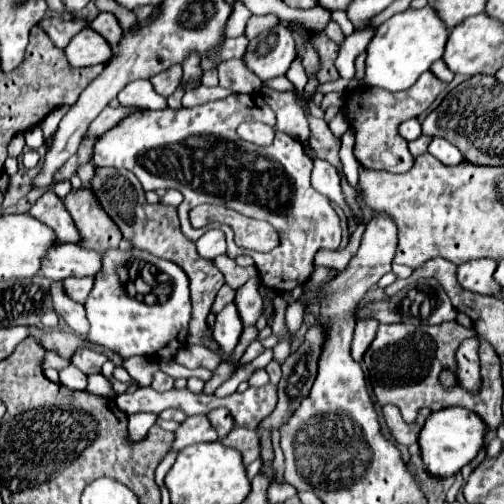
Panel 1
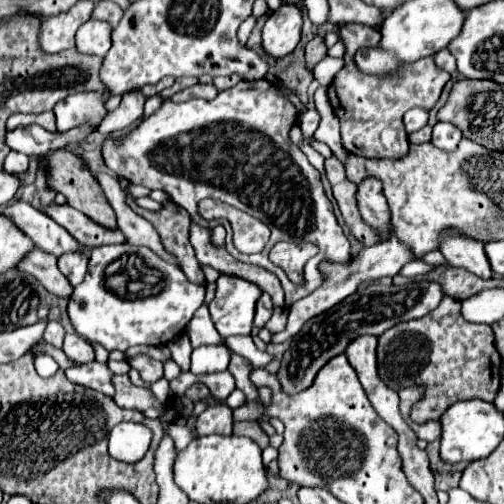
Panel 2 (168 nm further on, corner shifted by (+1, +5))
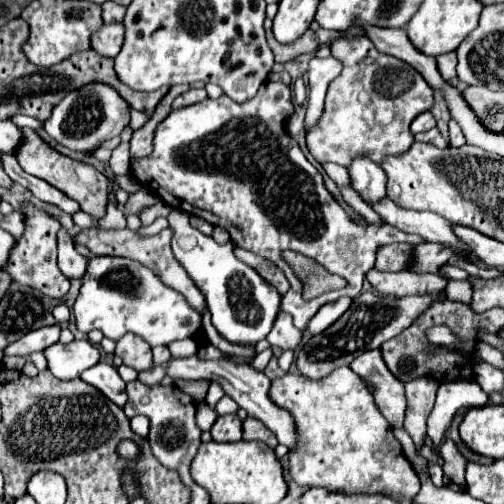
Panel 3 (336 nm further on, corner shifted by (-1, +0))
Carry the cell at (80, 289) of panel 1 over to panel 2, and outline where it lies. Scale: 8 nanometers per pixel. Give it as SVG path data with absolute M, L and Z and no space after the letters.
M79 252L63 254L63 258L59 258L59 270L67 276L67 280L73 286L77 286L83 282L83 278L87 274L87 260L89 260L89 256L79 254Z

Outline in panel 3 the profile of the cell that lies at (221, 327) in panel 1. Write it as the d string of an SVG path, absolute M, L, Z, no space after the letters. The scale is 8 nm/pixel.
M171 209L167 221L169 229L173 231L173 255L185 267L189 277L197 281L199 289L203 289L203 295L211 309L213 327L219 331L219 335L233 343L257 343L265 339L279 311L279 293L233 255L233 243L219 245L213 241L213 237L207 237L193 229L185 211Z

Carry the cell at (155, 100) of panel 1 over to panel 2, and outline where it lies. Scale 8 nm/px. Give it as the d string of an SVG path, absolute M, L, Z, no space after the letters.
M127 92L123 94L121 106L107 114L107 118L101 122L97 128L101 134L109 136L111 132L123 132L135 126L135 122L143 116L143 106L145 106L145 96L139 92Z

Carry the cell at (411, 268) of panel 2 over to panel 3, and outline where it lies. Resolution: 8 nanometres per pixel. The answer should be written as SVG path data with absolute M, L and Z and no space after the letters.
M443 265L441 269L439 269L439 273L445 277L445 279L467 279L469 275L463 271L463 269L457 269L457 267L451 267L451 265Z

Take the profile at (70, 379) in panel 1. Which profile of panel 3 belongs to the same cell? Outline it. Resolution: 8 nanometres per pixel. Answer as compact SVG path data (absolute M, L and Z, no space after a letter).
M99 361L97 365L93 365L91 369L81 373L81 379L89 385L93 385L95 389L99 389L107 399L111 399L115 405L123 407L127 393L125 393L125 381L119 377L117 369L109 363Z

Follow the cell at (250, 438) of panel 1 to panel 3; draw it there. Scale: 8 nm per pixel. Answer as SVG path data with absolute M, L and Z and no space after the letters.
M247 417L243 421L243 439L245 441L263 441L271 449L275 449L279 443L277 437L273 435L273 431L269 431L263 423L257 423L257 419L253 419L253 417Z

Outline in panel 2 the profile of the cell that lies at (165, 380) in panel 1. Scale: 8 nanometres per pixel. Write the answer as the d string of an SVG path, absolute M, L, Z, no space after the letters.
M137 354L137 356L129 358L129 364L131 364L131 368L135 368L141 374L141 378L145 382L153 384L163 376L163 364L159 360L149 358L147 354Z

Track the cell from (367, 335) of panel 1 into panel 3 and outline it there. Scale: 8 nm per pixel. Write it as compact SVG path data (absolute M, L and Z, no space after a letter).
M373 349L359 355L349 365L361 379L373 387L375 405L393 429L403 429L405 419L405 391L403 383L387 369L381 351Z

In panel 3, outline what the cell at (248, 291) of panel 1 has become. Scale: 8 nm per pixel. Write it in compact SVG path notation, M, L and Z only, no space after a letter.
M279 311L271 333L267 335L267 341L271 345L277 345L281 349L295 349L301 341L301 331L293 325L293 319L289 313Z

